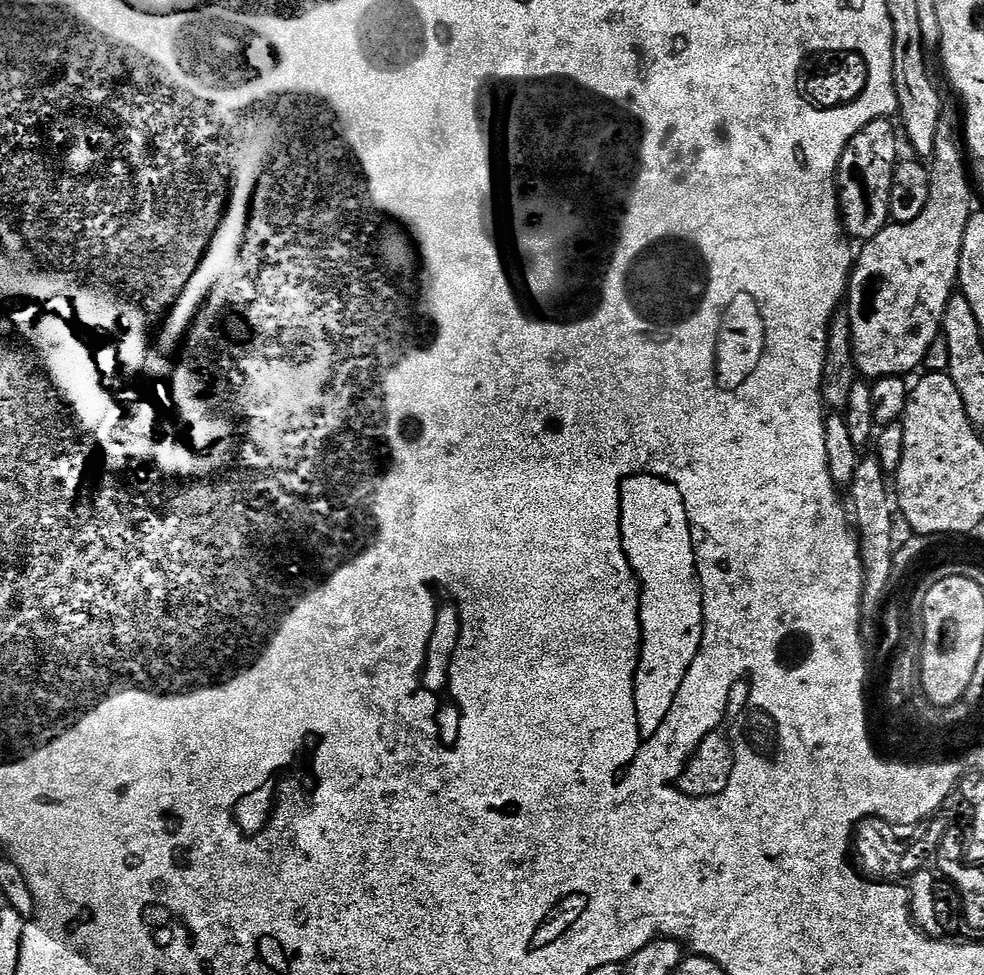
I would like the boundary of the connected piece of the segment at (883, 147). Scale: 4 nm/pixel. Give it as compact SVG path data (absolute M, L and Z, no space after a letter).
M888 118L870 122L850 141L840 159L838 195L844 231L853 241L867 242L887 228L892 215L892 189L901 163L898 128Z

